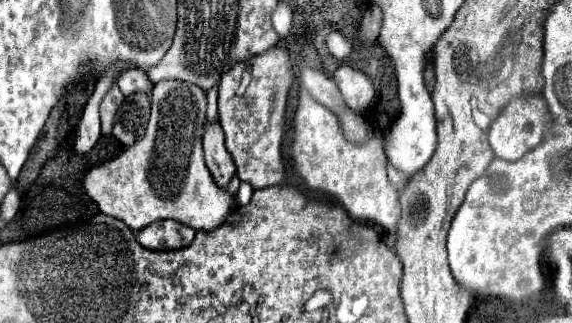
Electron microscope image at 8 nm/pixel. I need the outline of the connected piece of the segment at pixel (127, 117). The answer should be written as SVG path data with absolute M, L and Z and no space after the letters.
M144 91L132 93L124 99L124 103L120 105L120 109L114 117L112 135L120 143L130 147L136 139L140 139L144 135L148 117L150 117L150 95Z

